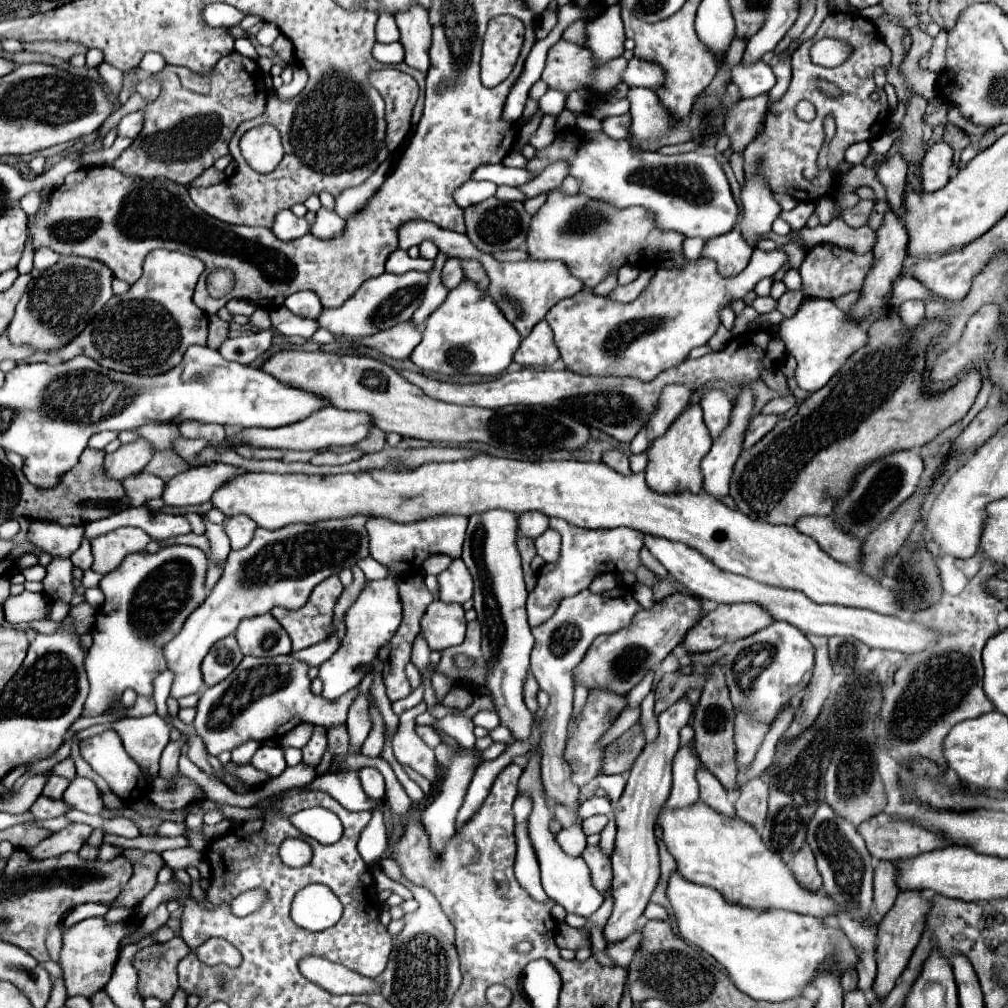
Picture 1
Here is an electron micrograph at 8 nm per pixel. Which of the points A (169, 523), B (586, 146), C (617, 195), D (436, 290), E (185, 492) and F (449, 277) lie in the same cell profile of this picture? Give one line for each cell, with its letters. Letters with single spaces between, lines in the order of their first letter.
A
B C
D
E
F

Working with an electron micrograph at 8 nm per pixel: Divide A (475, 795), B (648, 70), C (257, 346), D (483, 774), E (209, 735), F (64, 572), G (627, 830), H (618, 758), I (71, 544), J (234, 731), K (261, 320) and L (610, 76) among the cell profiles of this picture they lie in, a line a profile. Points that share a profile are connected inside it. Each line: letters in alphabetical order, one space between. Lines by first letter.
A D
B
C
E J
F
G
H
I
K
L

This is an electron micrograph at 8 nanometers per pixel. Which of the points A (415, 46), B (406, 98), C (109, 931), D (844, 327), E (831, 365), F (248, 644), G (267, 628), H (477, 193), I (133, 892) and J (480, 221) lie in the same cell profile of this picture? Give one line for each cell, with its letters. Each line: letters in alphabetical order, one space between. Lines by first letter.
A
B
C
D E
F G
H
I
J

